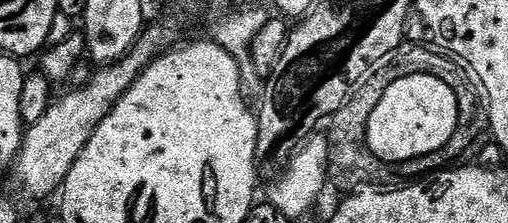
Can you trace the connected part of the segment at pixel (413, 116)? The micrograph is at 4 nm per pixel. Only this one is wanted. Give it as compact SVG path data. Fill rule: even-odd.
M429 73L410 75L390 83L366 126L366 139L377 162L399 163L446 150L456 137L455 128L462 124L460 101L456 97L459 97L457 90Z

